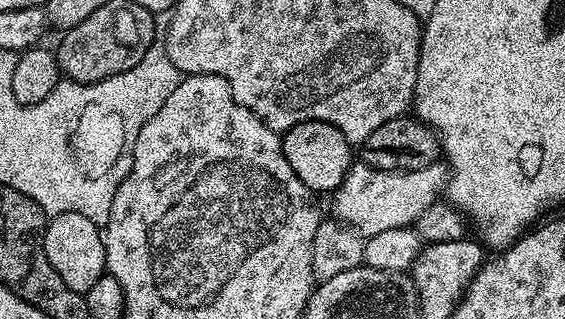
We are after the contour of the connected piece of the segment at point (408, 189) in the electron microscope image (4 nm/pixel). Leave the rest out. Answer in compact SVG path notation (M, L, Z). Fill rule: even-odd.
M362 161L353 162L351 169L348 170L348 176L342 181L342 185L331 196L332 207L334 210L335 218L339 219L342 223L347 223L349 227L356 228L361 235L367 237L374 233L383 233L386 229L398 229L399 227L411 227L415 224L418 217L422 217L422 213L426 213L426 209L430 209L430 205L437 202L441 198L442 192L445 190L448 176L450 174L449 168L445 166L443 162L437 161L429 165L429 167L423 167L422 169L414 169L413 171L383 171L382 169L374 169L368 167Z

